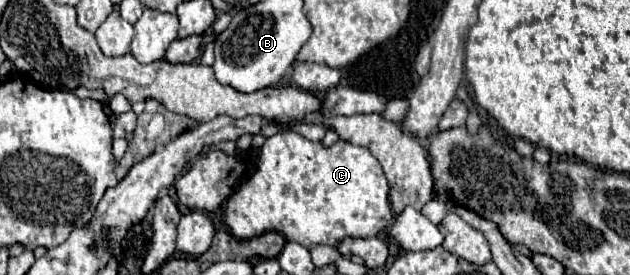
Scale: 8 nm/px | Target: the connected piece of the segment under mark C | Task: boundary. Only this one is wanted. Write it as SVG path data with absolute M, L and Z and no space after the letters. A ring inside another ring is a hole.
M283 130L265 140L257 152L257 170L227 198L225 224L239 240L249 240L265 232L279 232L285 236L285 240L299 242L305 248L311 244L335 246L337 240L343 240L345 236L377 236L377 232L383 230L393 218L387 196L387 178L367 148L351 146L343 140L325 148L321 142L311 142L299 132Z

